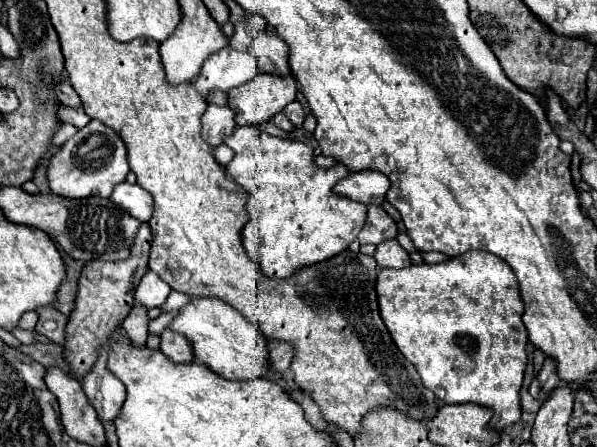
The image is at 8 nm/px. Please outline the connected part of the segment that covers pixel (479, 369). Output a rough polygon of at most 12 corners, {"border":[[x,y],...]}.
{"border":[[488,251],[380,269],[400,353],[444,403],[520,419],[528,333]]}

